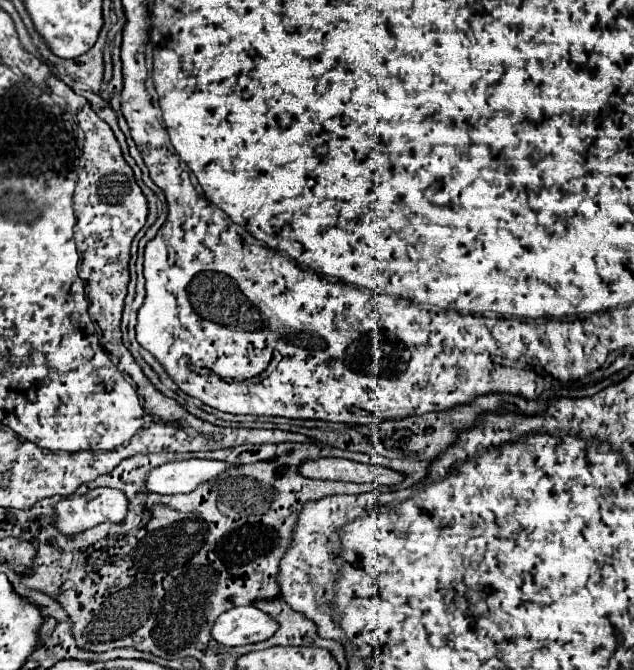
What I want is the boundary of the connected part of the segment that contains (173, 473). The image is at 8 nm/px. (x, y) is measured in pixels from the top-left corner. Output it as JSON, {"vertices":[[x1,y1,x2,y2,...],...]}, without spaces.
{"vertices":[[173,460,153,468,145,478,145,488,155,494,183,494,215,478,225,468,227,464,219,460]]}

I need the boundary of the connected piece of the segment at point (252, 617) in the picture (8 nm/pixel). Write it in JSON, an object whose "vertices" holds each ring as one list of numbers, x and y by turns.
{"vertices":[[239,606,223,612,211,628,211,636,223,646,245,646,263,642,275,632,277,622,273,622,269,614,253,606]]}

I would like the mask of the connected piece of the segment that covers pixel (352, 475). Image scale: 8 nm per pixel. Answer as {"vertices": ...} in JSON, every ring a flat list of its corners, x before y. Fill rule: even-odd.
{"vertices":[[315,458,305,460,299,468,299,474,311,480,341,480,341,482,377,482,377,484,397,484,401,482,401,474,395,470,359,464,343,458]]}

